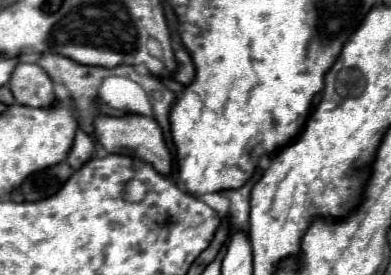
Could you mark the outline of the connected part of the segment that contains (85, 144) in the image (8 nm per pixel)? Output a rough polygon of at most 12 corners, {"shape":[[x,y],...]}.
{"shape":[[78,128],[66,162],[78,170],[96,156],[94,140]]}

